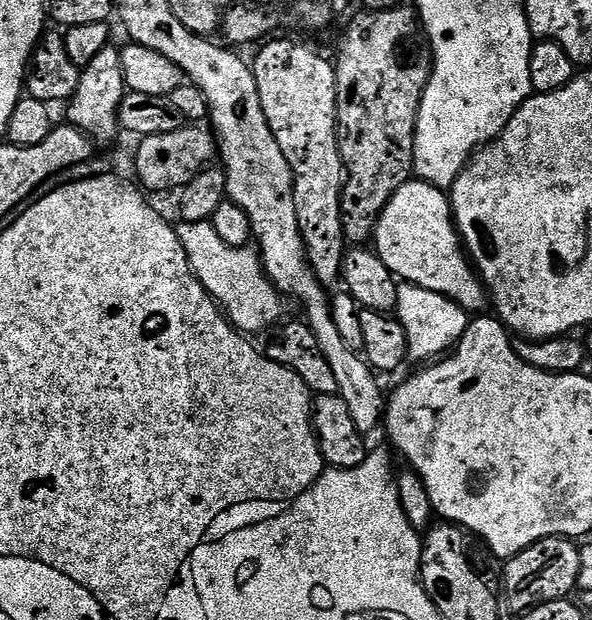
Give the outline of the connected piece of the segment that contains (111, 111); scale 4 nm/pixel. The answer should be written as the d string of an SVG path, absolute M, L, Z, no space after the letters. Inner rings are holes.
M108 47L92 59L92 63L81 66L80 87L76 87L73 97L65 106L65 120L74 125L95 146L110 145L120 134L118 112L120 103L127 95L124 83L124 71L120 63L120 52L117 48Z

